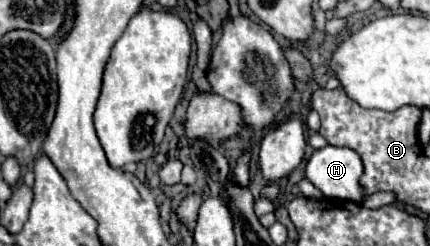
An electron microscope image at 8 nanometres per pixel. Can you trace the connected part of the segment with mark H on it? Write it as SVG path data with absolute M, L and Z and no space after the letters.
M326 146L316 150L306 166L306 178L328 198L362 202L368 198L360 188L364 164L350 148Z

